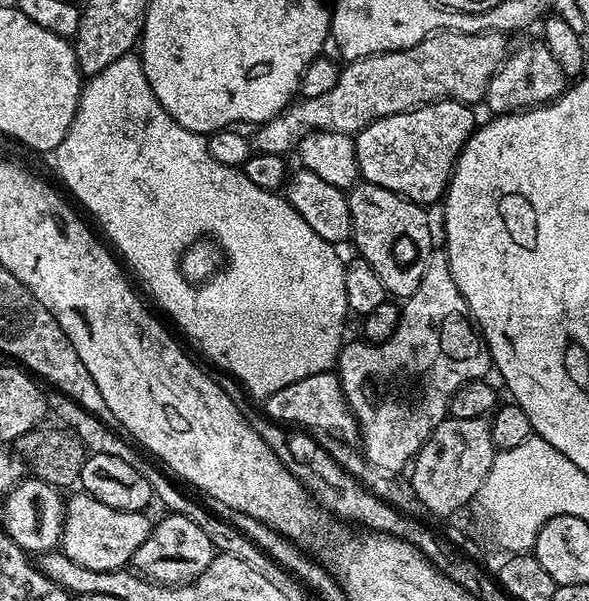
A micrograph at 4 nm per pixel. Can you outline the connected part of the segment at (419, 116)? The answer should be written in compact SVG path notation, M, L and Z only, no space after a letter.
M447 97L365 126L354 138L360 178L401 194L411 202L439 203L460 150L473 132L472 110L471 105Z

